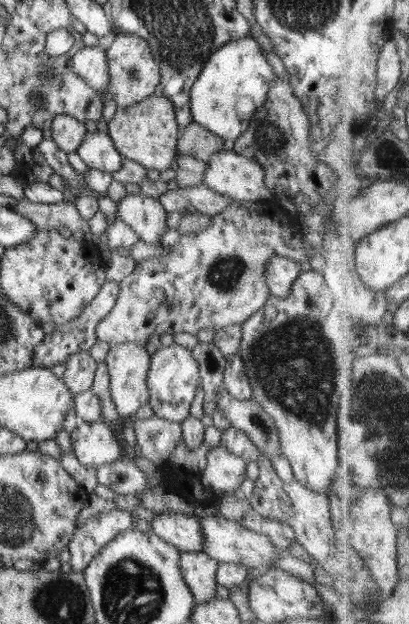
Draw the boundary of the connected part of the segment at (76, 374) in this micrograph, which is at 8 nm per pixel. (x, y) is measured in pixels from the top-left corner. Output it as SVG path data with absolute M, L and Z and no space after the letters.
M82 351L80 354L72 354L64 365L66 370L62 378L73 395L91 388L97 363L90 353Z

